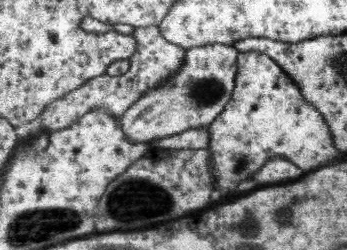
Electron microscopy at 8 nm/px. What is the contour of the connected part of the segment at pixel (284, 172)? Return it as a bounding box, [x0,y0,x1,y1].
[246,157,306,188]

